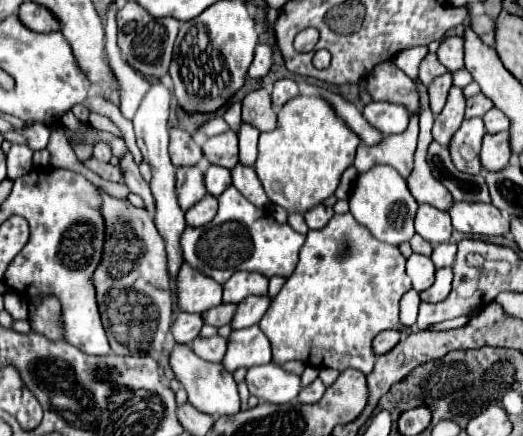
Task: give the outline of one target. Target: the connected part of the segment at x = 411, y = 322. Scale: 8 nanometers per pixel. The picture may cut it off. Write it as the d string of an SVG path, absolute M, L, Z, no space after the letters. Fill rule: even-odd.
M409 290L403 298L401 298L401 324L405 328L413 328L417 322L417 314L419 314L419 294L415 290Z

